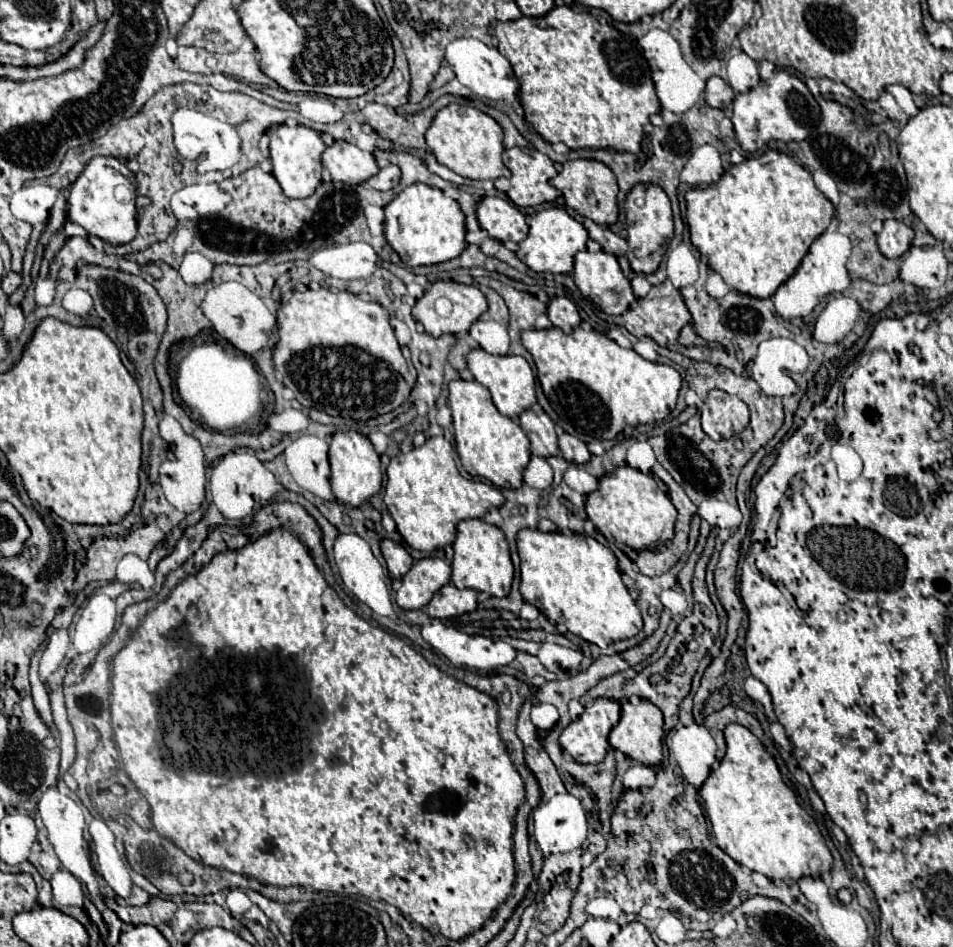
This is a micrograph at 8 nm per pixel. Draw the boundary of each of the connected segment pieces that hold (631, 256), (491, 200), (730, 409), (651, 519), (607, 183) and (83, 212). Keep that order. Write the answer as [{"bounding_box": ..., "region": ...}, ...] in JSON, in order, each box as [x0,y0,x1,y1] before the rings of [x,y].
[{"bounding_box":[625,183,673,273],"region":[[[637,183],[625,199],[627,215],[627,259],[635,273],[655,273],[673,239],[673,213],[667,193],[655,183]]]},{"bounding_box":[477,197,529,241],"region":[[[483,197],[479,201],[477,209],[479,225],[489,233],[489,237],[497,241],[523,241],[527,237],[529,225],[525,215],[513,205],[511,201],[505,201],[501,197]]]},{"bounding_box":[701,389,749,441],"region":[[[711,389],[705,405],[701,407],[701,423],[703,431],[713,441],[729,439],[749,425],[749,409],[737,395]]]},{"bounding_box":[585,465,677,551],"region":[[[627,465],[617,467],[599,479],[599,487],[587,495],[585,509],[591,523],[605,535],[609,543],[625,543],[635,551],[647,549],[657,541],[671,539],[677,519],[673,503],[657,487],[655,479]]]},{"bounding_box":[551,159,619,225],"region":[[[595,159],[567,161],[563,165],[563,171],[555,179],[551,179],[551,183],[563,193],[565,203],[569,207],[573,207],[579,215],[589,217],[599,225],[613,225],[617,221],[617,215],[619,215],[617,179],[615,179],[613,171],[607,165],[603,165],[601,161],[595,161]]]},{"bounding_box":[67,157,137,245],"region":[[[93,157],[77,181],[71,185],[71,195],[67,201],[69,219],[83,225],[89,235],[121,245],[129,243],[137,231],[137,209],[135,209],[135,179],[133,173],[121,165],[115,157]]]}]

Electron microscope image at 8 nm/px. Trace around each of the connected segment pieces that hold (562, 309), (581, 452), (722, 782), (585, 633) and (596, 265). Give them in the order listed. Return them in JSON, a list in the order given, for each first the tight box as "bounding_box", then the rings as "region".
[{"bounding_box":[547,297,581,333],"region":[[[553,297],[547,307],[547,317],[551,319],[551,323],[555,327],[559,327],[565,333],[571,333],[573,327],[577,327],[581,323],[575,303],[569,301],[567,297]]]},{"bounding_box":[559,433,591,465],"region":[[[569,433],[559,435],[559,451],[561,451],[561,457],[567,463],[577,463],[577,465],[587,463],[589,457],[591,457],[587,445],[581,439],[577,439],[577,437],[569,435]]]},{"bounding_box":[699,723,833,881],"region":[[[736,723],[727,725],[725,741],[725,757],[699,789],[699,801],[711,821],[711,841],[739,865],[745,865],[751,871],[759,871],[773,881],[799,881],[801,877],[821,877],[823,873],[831,871],[833,857],[817,823],[799,805],[795,793],[783,783],[779,767],[775,759],[765,751],[763,743],[751,731],[747,731],[747,727]]]},{"bounding_box":[517,529,643,647],"region":[[[523,529],[517,535],[517,551],[521,557],[521,585],[519,591],[523,599],[531,605],[535,605],[541,613],[547,615],[547,619],[553,619],[555,623],[563,623],[567,631],[573,635],[595,643],[599,647],[607,647],[613,641],[633,637],[641,631],[643,621],[641,613],[631,599],[627,587],[621,581],[621,573],[617,567],[617,559],[613,551],[593,537],[573,533],[573,535],[563,535],[563,533],[543,533],[539,529]]]},{"bounding_box":[573,251,635,315],"region":[[[581,251],[581,253],[577,253],[573,275],[575,275],[575,285],[579,287],[579,291],[585,297],[589,297],[593,303],[597,303],[607,315],[623,315],[631,307],[631,303],[635,301],[631,283],[623,275],[623,271],[617,263],[617,257],[611,253],[605,253],[605,251],[599,251],[599,253]]]}]

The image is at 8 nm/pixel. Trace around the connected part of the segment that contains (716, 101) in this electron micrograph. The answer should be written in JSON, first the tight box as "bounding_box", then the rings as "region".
{"bounding_box":[705,77,735,109],"region":[[[721,77],[707,79],[707,87],[705,87],[705,101],[707,101],[707,105],[723,109],[723,107],[727,107],[733,101],[733,97],[735,97],[733,89]]]}

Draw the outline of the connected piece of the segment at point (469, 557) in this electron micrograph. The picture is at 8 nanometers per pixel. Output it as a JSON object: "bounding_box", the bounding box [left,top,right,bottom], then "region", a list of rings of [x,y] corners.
{"bounding_box":[451,519,513,597],"region":[[[463,519],[457,525],[457,539],[453,543],[453,573],[451,583],[459,589],[469,587],[475,591],[485,591],[491,597],[505,597],[513,581],[513,563],[509,557],[509,545],[503,531],[483,519]]]}

